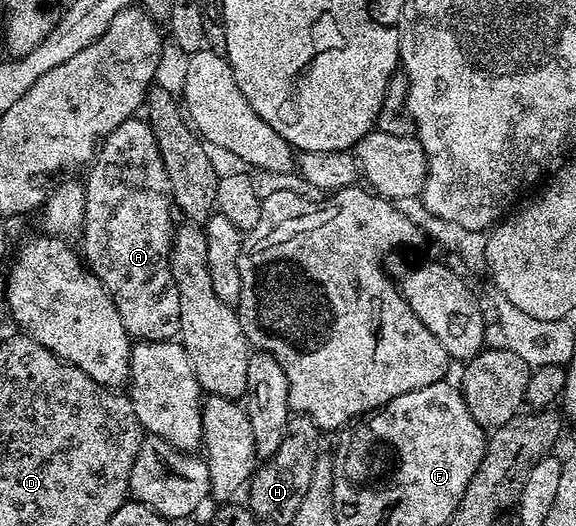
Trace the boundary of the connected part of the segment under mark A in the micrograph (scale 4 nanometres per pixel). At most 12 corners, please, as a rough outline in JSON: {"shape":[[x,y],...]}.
{"shape":[[123,121],[84,180],[84,262],[134,340],[172,340],[171,196]]}

